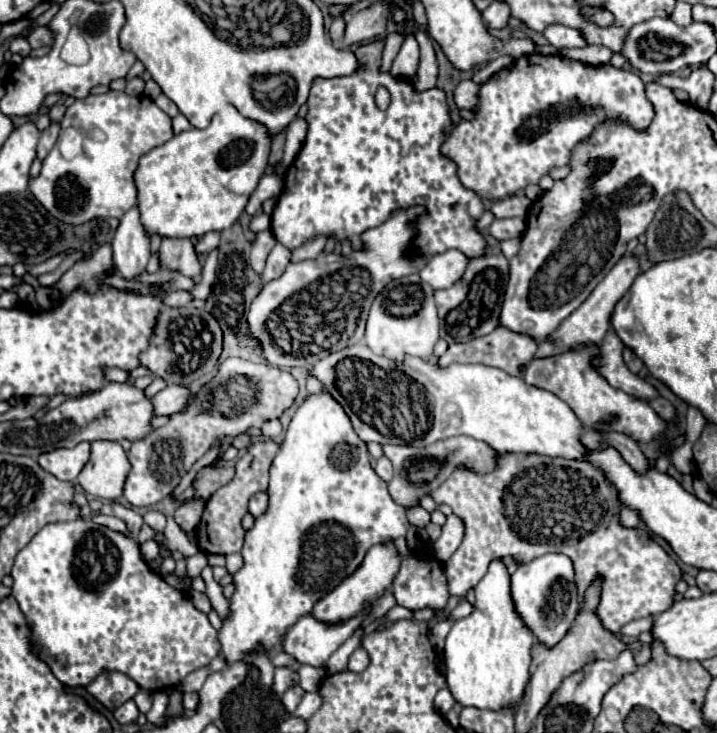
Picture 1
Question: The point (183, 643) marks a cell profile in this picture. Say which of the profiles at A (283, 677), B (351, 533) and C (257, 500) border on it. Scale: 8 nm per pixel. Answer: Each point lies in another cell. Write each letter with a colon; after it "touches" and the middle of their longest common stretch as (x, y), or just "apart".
A: apart
B: touches (218, 642)
C: apart

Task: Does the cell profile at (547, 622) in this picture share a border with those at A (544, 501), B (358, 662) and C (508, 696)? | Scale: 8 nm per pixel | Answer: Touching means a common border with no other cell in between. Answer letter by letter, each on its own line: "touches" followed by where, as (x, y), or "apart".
A: touches (572, 567)
B: apart
C: touches (517, 613)

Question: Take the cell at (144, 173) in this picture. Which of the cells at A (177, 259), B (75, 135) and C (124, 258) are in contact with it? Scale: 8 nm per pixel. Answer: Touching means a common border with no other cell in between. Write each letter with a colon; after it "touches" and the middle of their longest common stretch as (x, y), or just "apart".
A: touches (177, 238)
B: touches (137, 165)
C: touches (141, 223)

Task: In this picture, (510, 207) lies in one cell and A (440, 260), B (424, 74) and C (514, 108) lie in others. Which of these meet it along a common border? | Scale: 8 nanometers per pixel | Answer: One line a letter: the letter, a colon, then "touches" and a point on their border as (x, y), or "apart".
A: apart
B: apart
C: touches (508, 195)

